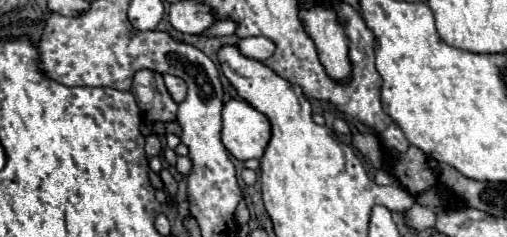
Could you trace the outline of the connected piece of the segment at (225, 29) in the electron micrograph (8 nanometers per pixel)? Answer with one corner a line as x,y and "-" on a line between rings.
218,21
212,27
208,27
204,31
204,35
206,37
222,37
222,35
234,35
234,31
236,31
234,21

